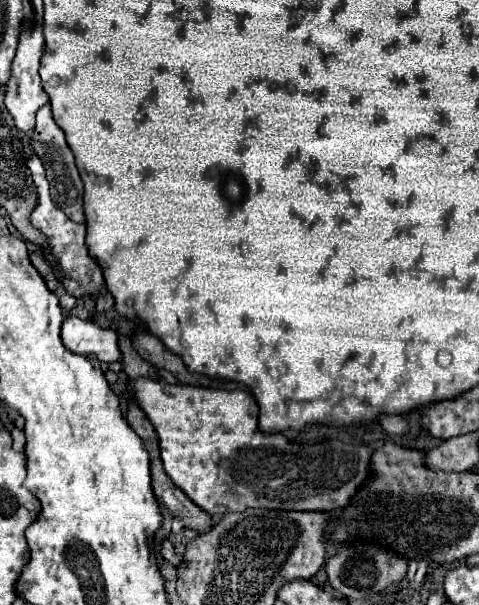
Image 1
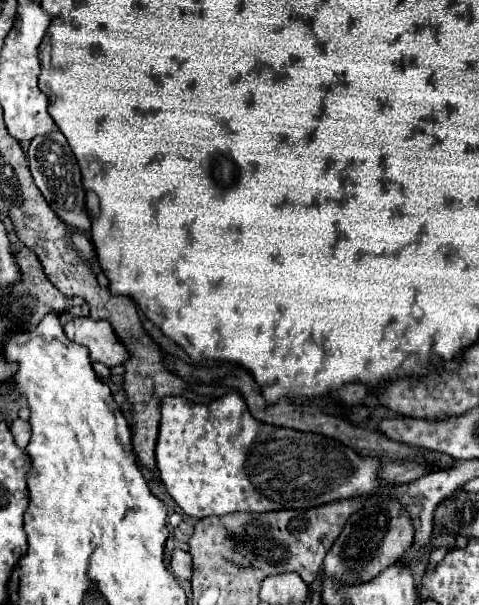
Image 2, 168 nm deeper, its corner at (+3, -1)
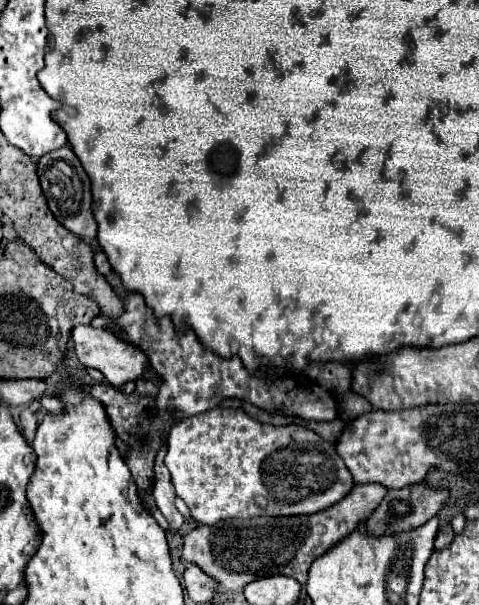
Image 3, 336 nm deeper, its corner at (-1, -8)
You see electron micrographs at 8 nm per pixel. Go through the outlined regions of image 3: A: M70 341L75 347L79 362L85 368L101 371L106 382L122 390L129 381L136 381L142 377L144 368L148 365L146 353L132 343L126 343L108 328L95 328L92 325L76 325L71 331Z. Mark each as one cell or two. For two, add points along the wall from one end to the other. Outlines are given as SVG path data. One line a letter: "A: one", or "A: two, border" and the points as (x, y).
A: one

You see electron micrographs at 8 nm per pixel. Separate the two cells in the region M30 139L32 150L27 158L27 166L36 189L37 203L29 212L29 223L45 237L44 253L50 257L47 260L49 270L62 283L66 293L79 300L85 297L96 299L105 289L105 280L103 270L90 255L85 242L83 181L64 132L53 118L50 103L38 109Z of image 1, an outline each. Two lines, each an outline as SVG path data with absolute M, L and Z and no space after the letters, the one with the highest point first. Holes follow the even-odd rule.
M46 103L40 106L35 116L35 127L30 133L30 141L32 150L43 159L47 179L50 185L50 193L52 202L56 204L69 219L76 223L85 224L85 216L83 210L83 181L81 181L80 174L75 165L74 155L68 142L66 142L64 132L56 124L53 113L51 111L51 104Z
M31 150L30 157L27 158L27 166L37 194L37 203L29 212L29 223L45 237L44 253L50 257L47 260L49 270L62 283L66 293L72 295L72 297L79 300L85 297L96 299L100 296L100 292L105 289L105 280L103 270L99 267L98 262L92 258L88 246L86 246L85 224L72 221L64 211L56 207L56 204L52 202L43 159L40 159L33 150Z

